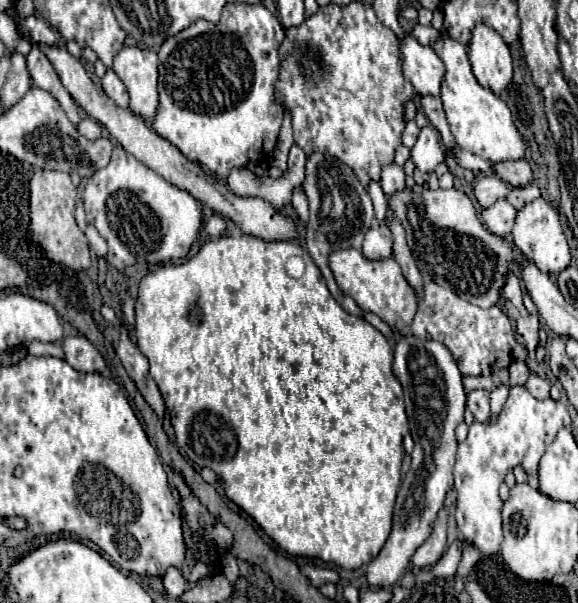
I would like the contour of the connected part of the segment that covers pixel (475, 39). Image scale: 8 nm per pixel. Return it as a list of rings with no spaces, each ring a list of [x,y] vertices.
[[[476,24],[476,28],[472,28],[468,58],[482,88],[500,94],[510,84],[512,54],[502,36],[494,28],[488,28],[488,24]]]

